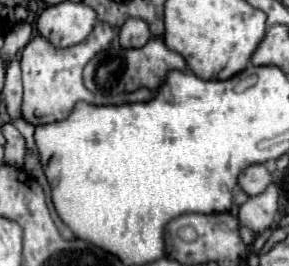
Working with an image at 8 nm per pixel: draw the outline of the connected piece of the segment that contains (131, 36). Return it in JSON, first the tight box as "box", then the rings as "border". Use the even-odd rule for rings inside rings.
{"box":[119,19,151,47],"border":[[[129,19],[121,31],[119,31],[119,41],[121,47],[143,47],[151,39],[149,25],[143,19]]]}

